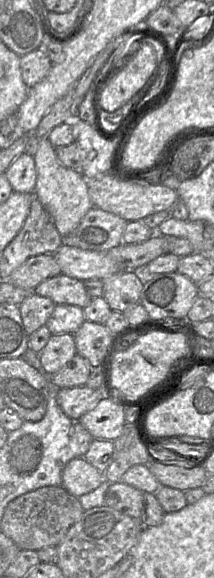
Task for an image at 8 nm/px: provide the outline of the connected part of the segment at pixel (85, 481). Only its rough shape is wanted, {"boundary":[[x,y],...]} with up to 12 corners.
{"boundary":[[84,457],[70,460],[61,486],[77,498],[95,490],[104,474]]}

